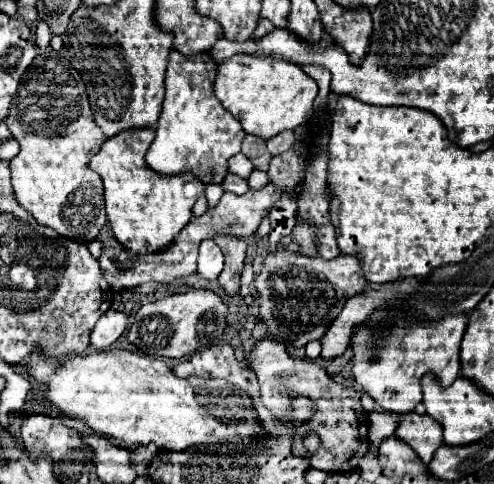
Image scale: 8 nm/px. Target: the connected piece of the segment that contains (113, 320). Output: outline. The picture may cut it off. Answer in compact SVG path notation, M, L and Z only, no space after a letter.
M110 308L106 314L100 316L100 322L96 322L90 334L90 344L98 350L106 350L122 336L122 332L126 330L126 324L128 324L126 314Z

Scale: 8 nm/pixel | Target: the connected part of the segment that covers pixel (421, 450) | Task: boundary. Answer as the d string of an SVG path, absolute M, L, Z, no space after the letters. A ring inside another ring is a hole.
M408 412L400 416L396 438L406 442L424 464L428 464L434 452L444 444L442 426L430 416L420 416L416 412Z

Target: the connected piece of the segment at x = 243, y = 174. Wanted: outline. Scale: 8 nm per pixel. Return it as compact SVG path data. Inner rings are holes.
M236 154L236 156L230 158L230 172L232 174L248 180L248 176L252 174L252 170L254 170L254 166L252 166L252 162L244 154Z

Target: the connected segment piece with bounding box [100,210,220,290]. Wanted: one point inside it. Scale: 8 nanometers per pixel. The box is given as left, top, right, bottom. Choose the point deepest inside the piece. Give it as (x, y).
(122, 270)

